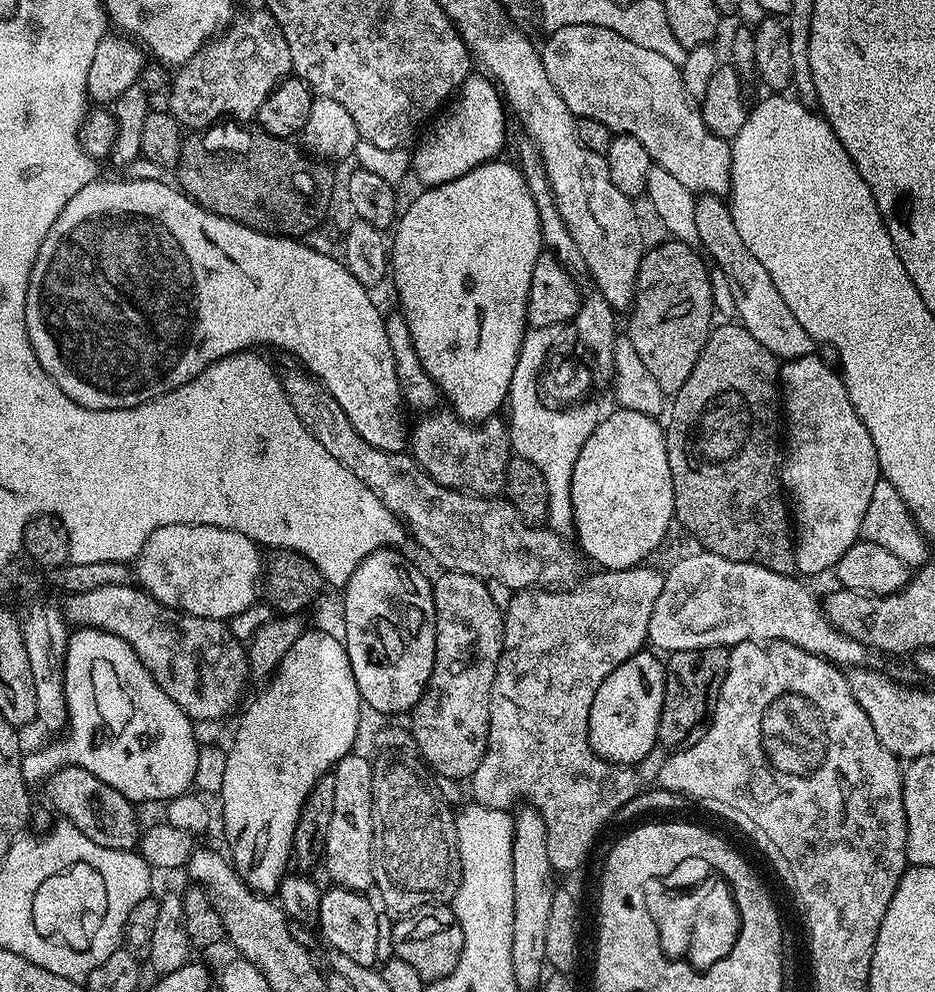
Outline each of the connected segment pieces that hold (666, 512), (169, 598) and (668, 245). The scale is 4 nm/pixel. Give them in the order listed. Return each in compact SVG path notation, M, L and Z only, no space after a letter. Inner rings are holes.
M617 407L606 415L586 439L574 464L572 480L572 522L575 543L579 551L604 570L626 570L643 565L644 560L664 540L668 527L674 524L676 495L672 481L672 467L668 461L670 440L660 429L655 416L638 414L638 410Z
M205 524L162 526L154 530L150 538L146 538L139 556L134 561L134 576L139 587L166 606L198 618L228 622L232 616L257 603L258 589L262 584L260 552L258 545L246 538L246 534L238 534L229 528Z
M671 238L665 241L649 252L647 249L640 257L626 339L634 342L638 358L642 358L654 382L658 382L658 390L672 398L686 386L686 378L690 378L690 370L694 370L712 333L714 305L712 277L705 257L691 244Z

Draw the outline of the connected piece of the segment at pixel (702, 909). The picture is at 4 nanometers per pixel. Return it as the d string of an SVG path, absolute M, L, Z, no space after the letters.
M718 864L710 868L710 878L698 890L676 896L658 882L648 882L648 906L656 920L650 924L660 956L680 956L686 970L706 970L732 954L732 874L722 872Z

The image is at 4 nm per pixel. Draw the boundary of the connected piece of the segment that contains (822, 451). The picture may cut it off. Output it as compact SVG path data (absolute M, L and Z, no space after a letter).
M813 354L789 360L778 372L778 380L782 385L782 412L786 417L782 488L790 497L790 508L794 513L796 572L804 578L820 576L823 572L831 573L842 554L846 554L846 550L850 550L850 546L861 539L860 527L866 506L870 506L870 494L874 494L874 486L882 478L876 447L862 418L858 418L850 402L843 375L835 367L832 369L830 365L823 364L818 356Z

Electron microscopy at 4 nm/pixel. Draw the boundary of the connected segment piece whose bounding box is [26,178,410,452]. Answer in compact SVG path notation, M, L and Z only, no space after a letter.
M163 179L93 180L91 184L82 186L82 190L78 190L78 194L70 198L70 202L66 202L62 214L58 214L54 226L50 226L50 234L46 234L38 250L26 294L26 330L34 354L38 362L42 362L42 370L46 370L50 378L54 378L62 394L78 402L78 406L86 406L90 410L133 408L190 382L190 378L202 374L202 370L206 370L206 366L216 360L235 352L256 350L259 349L259 344L265 344L268 348L293 352L300 359L299 367L320 381L321 386L334 398L334 402L342 406L342 414L350 418L350 426L354 426L358 434L362 434L367 444L387 452L405 451L410 444L410 420L408 424L407 418L404 417L406 405L398 386L398 374L394 370L394 350L390 350L390 338L386 338L385 313L380 312L379 306L372 301L373 293L364 288L362 282L354 278L354 274L350 274L343 259L336 257L335 260L334 257L304 244L308 242L303 239L259 232L208 212L195 200L184 195L179 187L171 188L166 183Z

